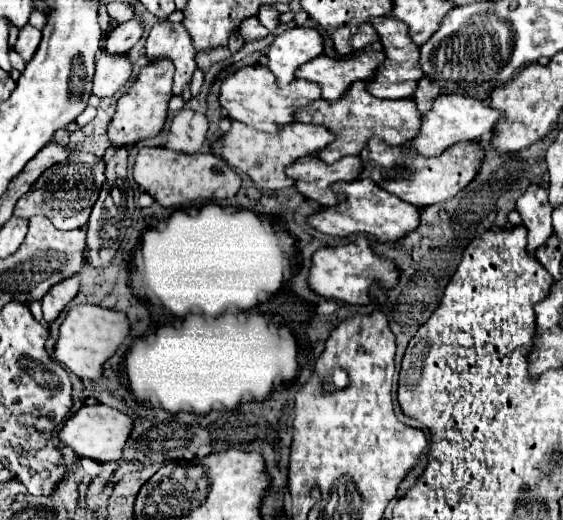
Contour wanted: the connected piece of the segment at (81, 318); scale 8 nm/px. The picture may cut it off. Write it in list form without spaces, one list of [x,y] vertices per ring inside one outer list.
[[[91,304],[73,306],[59,328],[59,338],[55,342],[53,354],[59,364],[69,368],[81,380],[97,380],[101,376],[103,362],[115,354],[115,350],[125,340],[127,332],[129,332],[129,320],[123,312]]]

